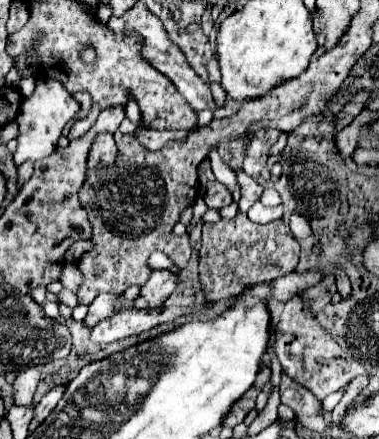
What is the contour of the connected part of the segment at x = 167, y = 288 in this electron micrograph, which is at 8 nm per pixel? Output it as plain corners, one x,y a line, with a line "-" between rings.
157,269
151,273
151,277
147,279
147,283
143,283
141,287
141,295
135,301
137,309
143,307
161,307
163,301
179,287
181,283
181,275
171,273
167,269

